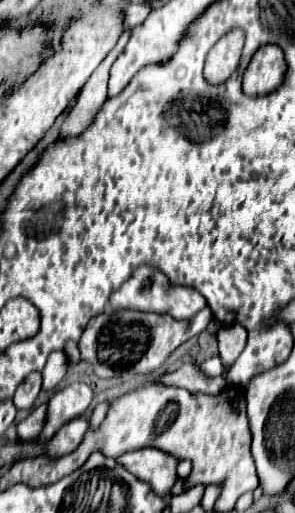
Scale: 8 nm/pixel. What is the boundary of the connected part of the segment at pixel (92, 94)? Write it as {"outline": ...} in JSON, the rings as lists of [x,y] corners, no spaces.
{"outline":[[[123,31],[123,35],[119,37],[117,45],[109,51],[109,55],[101,61],[101,65],[93,71],[93,75],[89,77],[89,81],[83,85],[75,107],[71,109],[69,117],[65,119],[65,123],[61,127],[61,137],[77,135],[77,133],[81,133],[81,131],[87,129],[85,125],[89,125],[89,121],[93,119],[93,115],[97,113],[97,109],[101,107],[101,103],[107,99],[109,69],[111,69],[113,61],[119,57],[119,53],[125,49],[127,41],[129,41],[129,31]]]}

